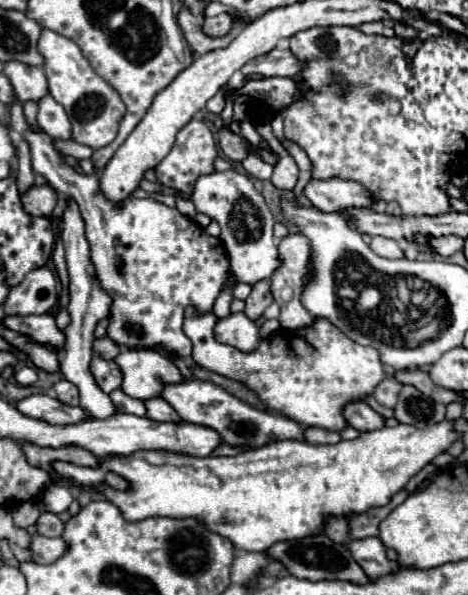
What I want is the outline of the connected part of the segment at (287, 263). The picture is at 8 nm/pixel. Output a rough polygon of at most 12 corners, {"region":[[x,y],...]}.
{"region":[[289,234],[279,242],[281,266],[271,294],[285,330],[313,324],[301,304],[309,272],[309,240]]}

